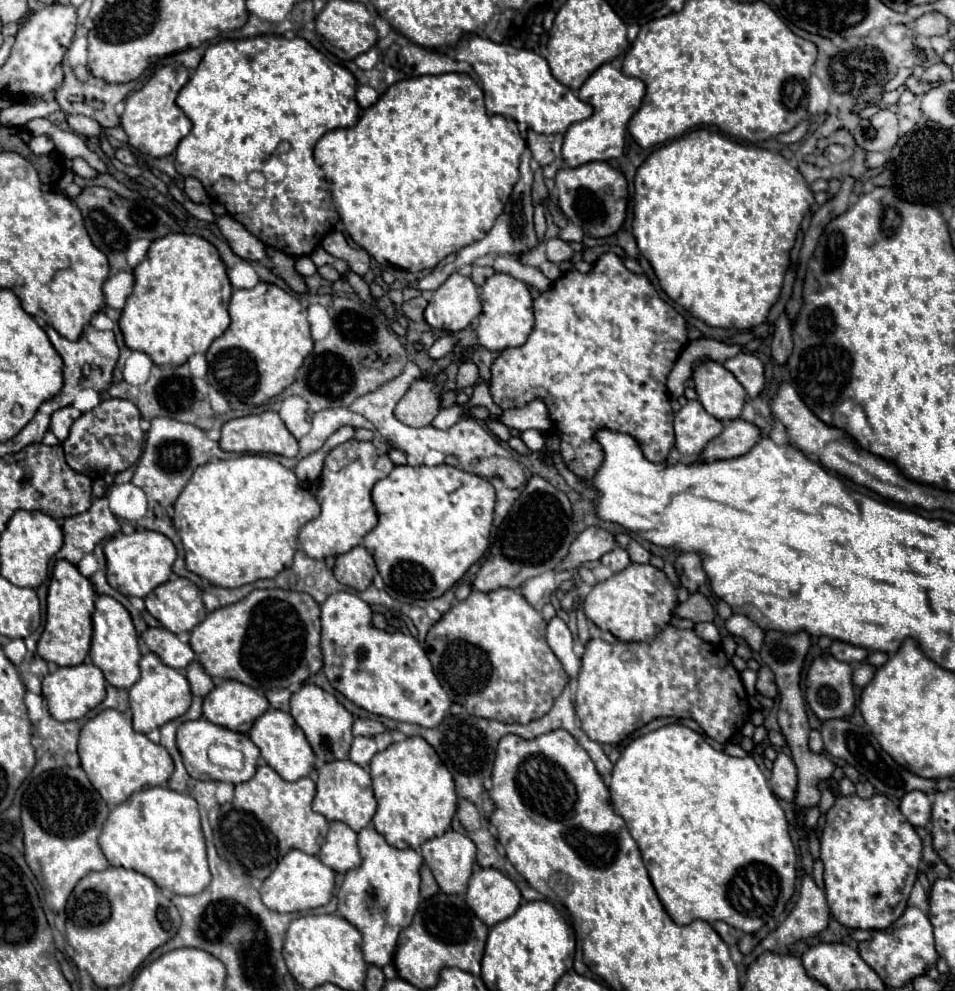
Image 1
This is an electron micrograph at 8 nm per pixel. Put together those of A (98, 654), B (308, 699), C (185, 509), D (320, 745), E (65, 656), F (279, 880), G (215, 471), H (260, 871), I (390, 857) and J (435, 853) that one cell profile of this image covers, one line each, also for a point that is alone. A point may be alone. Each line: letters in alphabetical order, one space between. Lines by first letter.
A
B D
C G
E
F
H
I
J

